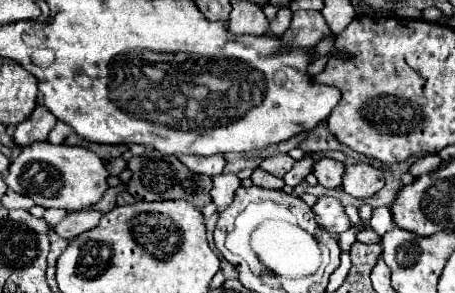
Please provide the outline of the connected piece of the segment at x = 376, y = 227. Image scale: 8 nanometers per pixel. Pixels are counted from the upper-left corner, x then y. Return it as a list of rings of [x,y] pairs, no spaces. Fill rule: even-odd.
[[[379,207],[373,211],[373,217],[369,221],[369,227],[383,237],[387,231],[393,229],[393,215],[389,215],[389,207]]]

